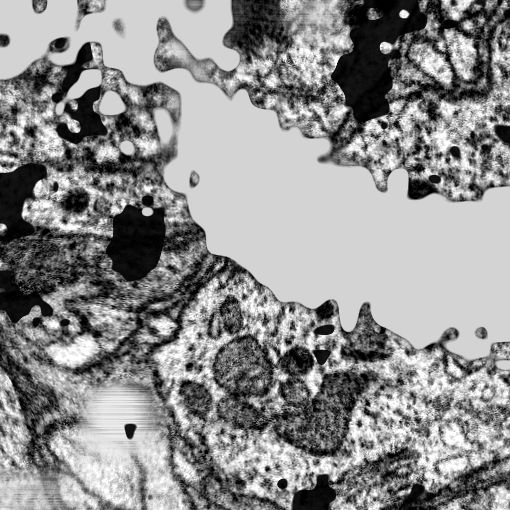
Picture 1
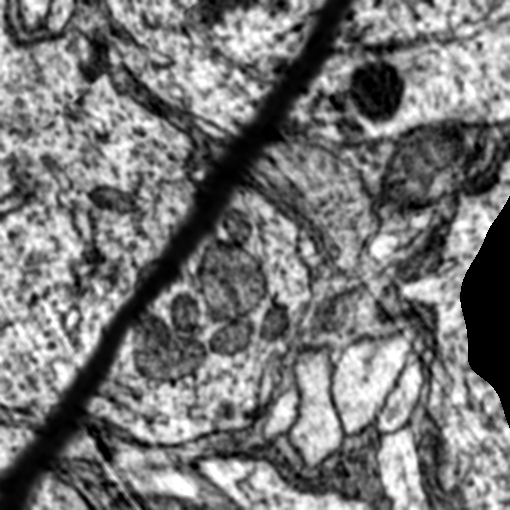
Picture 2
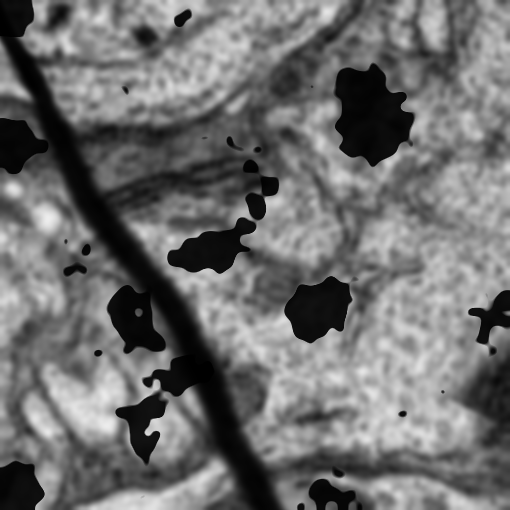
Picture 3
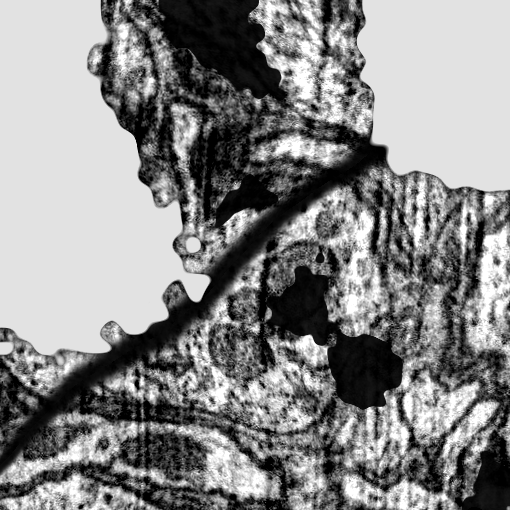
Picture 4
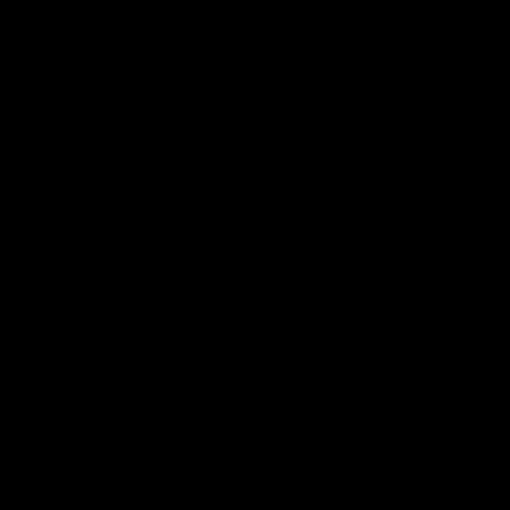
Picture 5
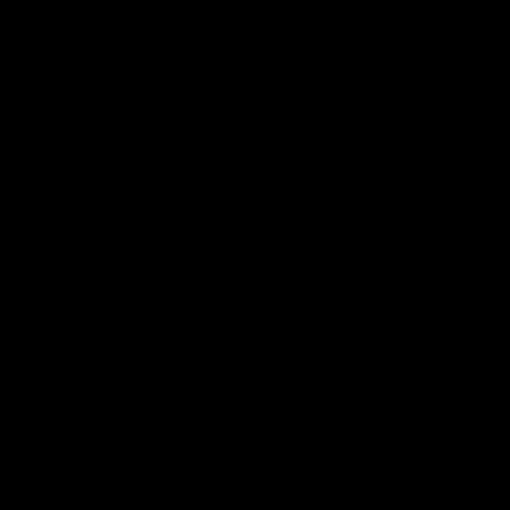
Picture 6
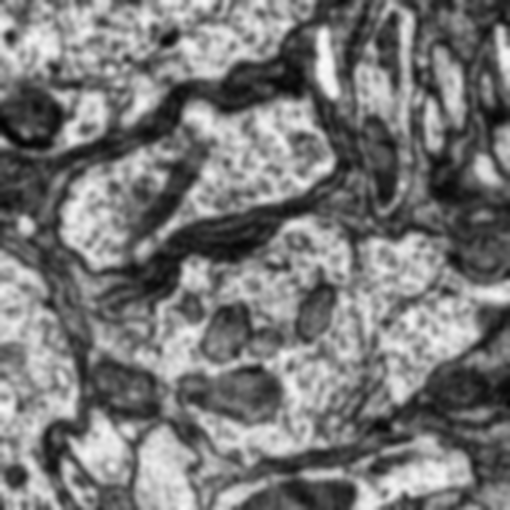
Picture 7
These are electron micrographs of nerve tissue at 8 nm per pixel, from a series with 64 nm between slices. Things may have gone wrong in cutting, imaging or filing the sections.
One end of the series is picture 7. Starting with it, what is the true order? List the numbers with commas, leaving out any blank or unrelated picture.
7, 4, 3, 2, 1

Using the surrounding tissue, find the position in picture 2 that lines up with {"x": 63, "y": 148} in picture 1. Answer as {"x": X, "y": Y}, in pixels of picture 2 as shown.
{"x": 380, "y": 28}

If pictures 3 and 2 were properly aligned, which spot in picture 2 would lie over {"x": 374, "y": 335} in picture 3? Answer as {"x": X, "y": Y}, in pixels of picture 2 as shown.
{"x": 54, "y": 333}

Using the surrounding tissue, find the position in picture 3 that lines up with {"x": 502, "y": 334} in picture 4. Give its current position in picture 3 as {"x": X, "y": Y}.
{"x": 36, "y": 331}

